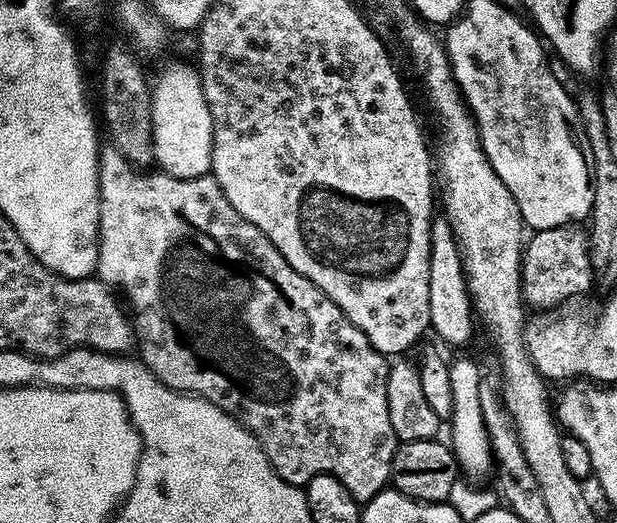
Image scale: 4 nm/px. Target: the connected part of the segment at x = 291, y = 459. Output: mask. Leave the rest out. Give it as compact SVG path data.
M102 146L97 152L97 195L101 198L101 212L97 226L99 242L95 275L101 282L109 284L110 288L118 292L125 291L129 298L128 310L131 312L135 347L138 352L141 350L140 362L171 390L206 399L219 410L226 411L242 427L246 427L265 450L269 464L280 479L296 484L297 463L317 463L318 472L335 476L358 501L372 499L386 486L391 475L393 455L399 446L397 434L391 425L391 413L387 413L387 373L390 360L373 348L369 338L342 313L339 305L331 301L331 297L324 295L310 279L296 271L283 257L283 253L275 249L272 241L230 205L212 174L192 177L145 174L149 173L129 163L127 157L115 146Z

